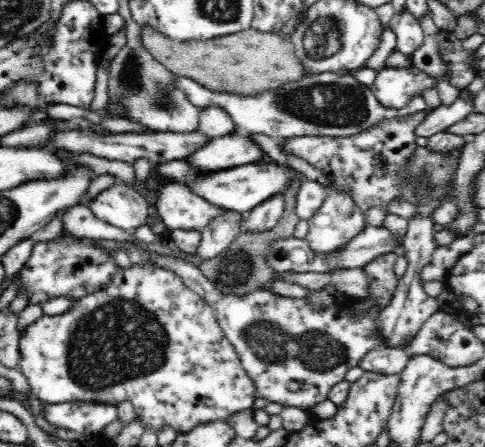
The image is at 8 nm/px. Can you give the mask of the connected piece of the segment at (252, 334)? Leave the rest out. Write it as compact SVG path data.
M74 205L66 210L62 215L64 232L80 236L81 238L90 238L91 240L115 240L123 242L136 248L144 256L147 255L148 262L151 262L162 269L173 271L173 273L193 290L199 297L204 298L205 303L211 306L215 313L217 323L223 330L225 338L230 341L235 348L235 353L239 355L243 368L255 383L258 396L265 398L268 402L279 402L283 406L295 406L299 409L309 409L315 406L317 402L327 400L327 392L331 386L335 386L345 378L347 370L357 366L359 362L372 350L381 347L376 330L376 319L379 312L389 305L394 296L394 291L398 286L398 278L395 276L393 267L397 255L393 252L382 254L364 266L365 274L371 283L371 294L369 297L379 301L379 310L375 310L371 316L365 316L357 320L353 316L345 314L344 304L351 300L357 300L346 297L336 308L327 308L327 310L312 310L308 306L307 300L300 298L289 298L278 296L263 289L257 289L253 293L236 296L223 294L219 292L209 279L207 279L199 270L199 267L193 265L181 258L181 254L167 256L156 251L146 251L141 246L141 240L138 240L130 231L117 228L108 222L99 220L90 207L85 205Z

